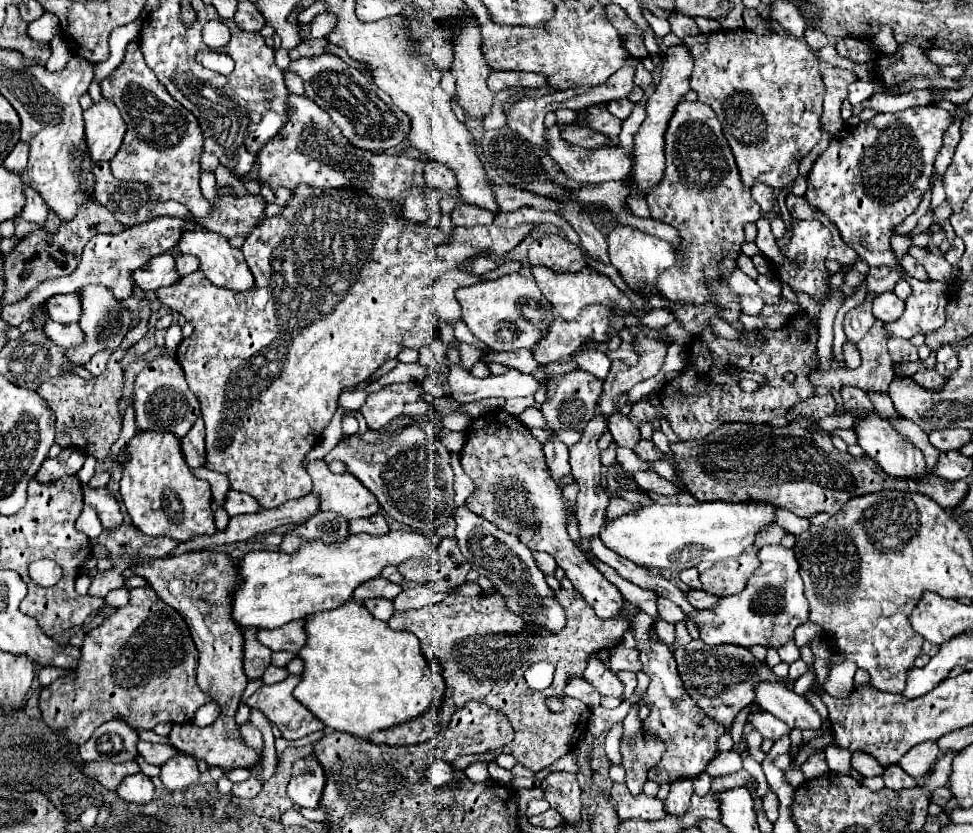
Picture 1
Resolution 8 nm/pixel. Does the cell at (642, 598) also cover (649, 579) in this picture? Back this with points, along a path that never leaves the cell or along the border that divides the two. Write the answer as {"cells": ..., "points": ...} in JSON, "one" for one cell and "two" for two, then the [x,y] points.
{"cells":"two","points":[[596,558],[613,568],[621,578],[625,578],[625,580],[629,580],[629,582],[633,582],[633,584],[645,590],[652,590],[658,596]]}

